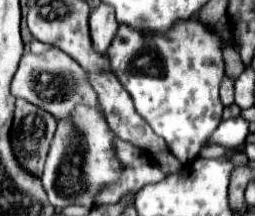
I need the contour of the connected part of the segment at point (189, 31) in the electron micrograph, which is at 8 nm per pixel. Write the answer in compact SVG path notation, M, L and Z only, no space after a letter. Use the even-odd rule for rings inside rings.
M179 21L175 27L171 27L167 33L139 33L133 31L127 25L119 27L119 33L109 49L111 59L111 71L117 75L121 85L131 95L137 113L149 123L149 127L165 139L167 149L183 163L191 163L199 147L205 143L207 135L215 131L215 127L221 123L223 103L219 101L219 85L225 75L225 65L221 57L221 39L213 31L209 31L205 25L197 21Z

